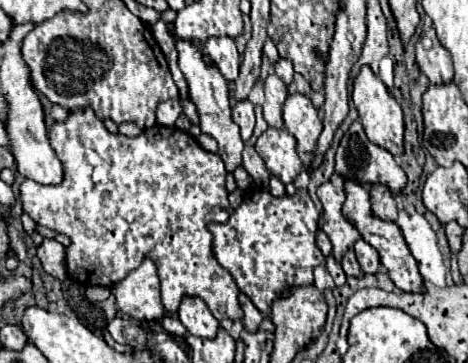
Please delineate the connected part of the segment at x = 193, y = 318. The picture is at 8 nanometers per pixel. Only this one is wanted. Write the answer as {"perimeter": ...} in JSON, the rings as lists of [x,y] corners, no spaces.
{"perimeter":[[[185,296],[181,300],[177,316],[179,316],[179,320],[183,322],[183,326],[187,328],[189,334],[201,336],[201,338],[215,338],[219,322],[201,298]]]}

